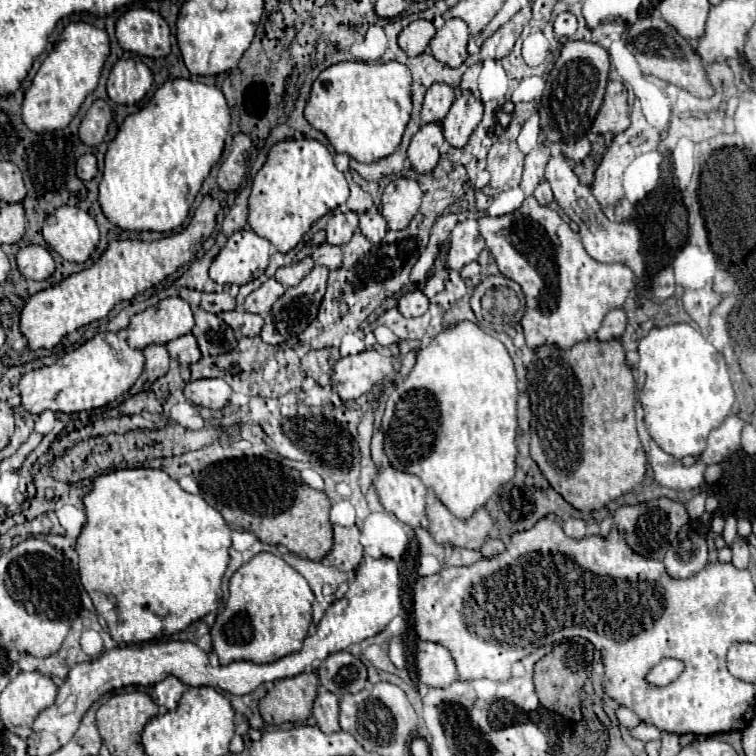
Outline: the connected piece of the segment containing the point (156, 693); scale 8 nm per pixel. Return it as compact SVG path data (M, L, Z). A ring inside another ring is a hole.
M166 677L164 681L160 681L160 683L156 683L152 687L150 695L152 695L152 699L154 699L154 703L158 707L174 711L178 707L178 703L180 703L180 697L182 697L184 691L186 691L186 685L180 679Z

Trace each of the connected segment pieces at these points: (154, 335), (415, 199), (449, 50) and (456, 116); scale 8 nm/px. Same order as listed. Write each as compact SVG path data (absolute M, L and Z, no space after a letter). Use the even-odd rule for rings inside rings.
M168 297L158 303L158 307L150 307L144 313L138 313L132 317L128 325L128 345L132 349L144 349L148 345L166 345L172 339L178 339L186 333L190 333L194 327L194 315L186 301L180 297Z
M394 179L388 183L382 195L382 215L388 229L406 229L412 217L418 213L422 201L422 189L412 179Z
M448 19L430 41L432 55L448 67L460 67L468 57L466 53L468 39L470 39L468 25L458 19Z
M470 91L460 93L460 97L454 101L454 105L450 107L448 115L442 121L444 139L456 149L464 147L472 131L482 121L482 111L484 111L482 103Z

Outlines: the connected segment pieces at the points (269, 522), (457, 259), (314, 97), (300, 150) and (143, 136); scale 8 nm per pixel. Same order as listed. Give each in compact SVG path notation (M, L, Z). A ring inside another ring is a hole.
M240 457L240 459L228 459L228 461L220 461L220 463L206 467L198 477L198 485L200 485L202 497L216 511L222 513L222 517L230 529L250 531L262 543L284 545L298 557L304 557L310 561L322 561L332 549L332 543L334 543L332 541L332 523L328 519L330 499L326 497L326 493L308 487L300 479L300 473L296 469L282 467L280 463L268 461L262 457Z
M468 219L458 223L450 233L448 267L454 271L460 271L466 263L476 261L482 249L486 249L486 243L478 231L478 221Z
M398 61L336 63L314 81L304 115L314 129L328 137L336 153L346 153L360 163L372 163L392 155L400 145L412 111L410 87L412 75Z
M286 139L270 149L266 163L254 177L248 225L280 253L288 253L322 215L340 207L346 199L348 183L336 169L330 151L316 139Z
M190 79L166 81L138 113L124 119L118 135L108 145L104 157L104 173L98 189L98 203L106 219L124 231L174 231L188 217L190 205L208 177L210 169L218 163L224 139L230 129L230 109L220 89L196 83Z

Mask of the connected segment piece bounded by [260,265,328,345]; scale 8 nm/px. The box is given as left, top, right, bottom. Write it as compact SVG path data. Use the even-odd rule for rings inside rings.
M316 265L304 279L300 285L292 287L292 289L286 289L286 293L272 305L270 313L264 317L266 319L266 325L262 327L262 341L266 341L268 345L278 345L278 343L284 343L288 341L290 337L294 335L300 335L314 319L316 319L316 313L318 313L318 307L320 307L320 301L326 293L326 279L328 279L328 269L326 267L320 267Z

